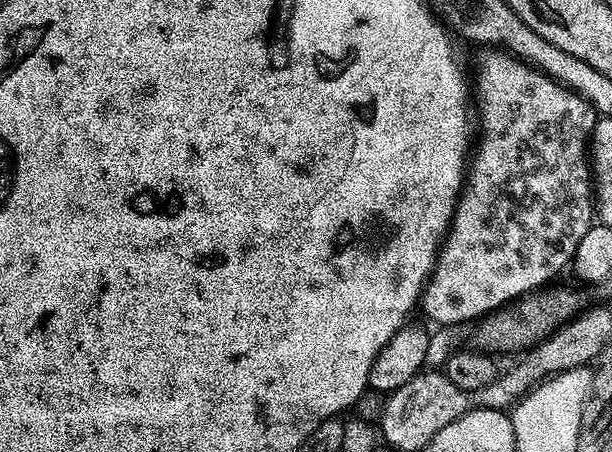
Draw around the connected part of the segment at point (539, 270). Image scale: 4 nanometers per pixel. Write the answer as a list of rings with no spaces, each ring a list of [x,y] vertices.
[[[506,50],[498,51],[500,52],[496,53],[487,64],[479,66],[478,81],[472,84],[473,99],[474,96],[478,99],[478,120],[482,123],[482,133],[478,136],[478,149],[475,152],[473,149],[468,160],[468,171],[464,176],[458,204],[454,207],[454,219],[451,220],[449,229],[441,241],[436,253],[434,270],[430,273],[430,279],[427,280],[426,287],[422,289],[420,297],[420,312],[423,312],[428,319],[435,320],[438,326],[466,324],[469,320],[481,321],[491,312],[501,310],[527,294],[545,289],[549,285],[546,283],[553,276],[558,276],[565,268],[567,271],[571,267],[576,246],[580,246],[580,238],[588,234],[590,225],[596,220],[596,188],[592,183],[592,160],[588,155],[588,145],[591,143],[596,123],[593,105],[581,93],[558,83],[553,77],[546,75],[541,68],[515,58]]]

